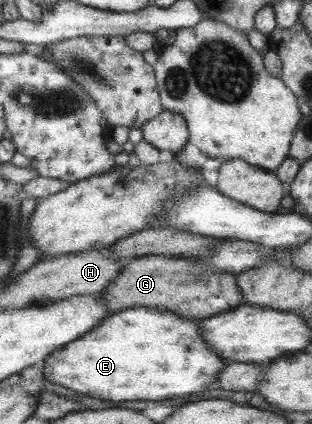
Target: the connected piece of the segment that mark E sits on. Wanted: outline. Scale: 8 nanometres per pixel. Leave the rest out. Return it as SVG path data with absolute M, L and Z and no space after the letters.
M131 307L108 316L91 333L67 344L63 352L54 352L43 363L43 375L61 386L101 400L165 400L193 393L203 394L203 390L212 389L212 383L226 361L202 340L198 321L180 318L170 311L158 311L155 307Z

